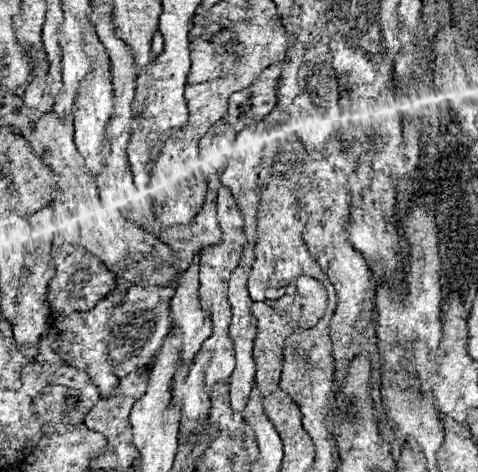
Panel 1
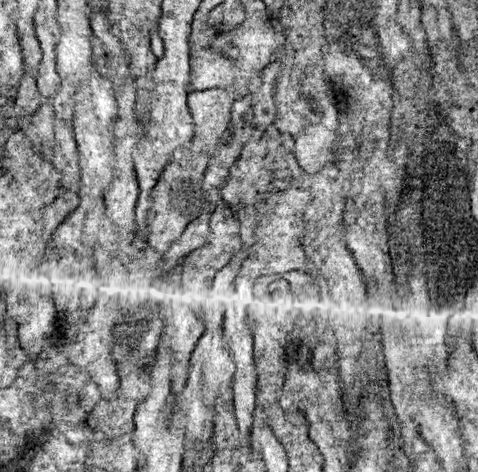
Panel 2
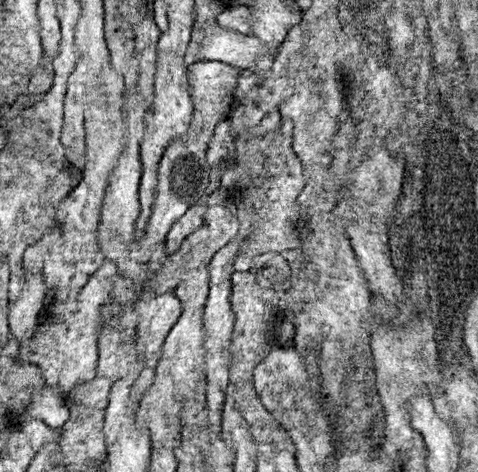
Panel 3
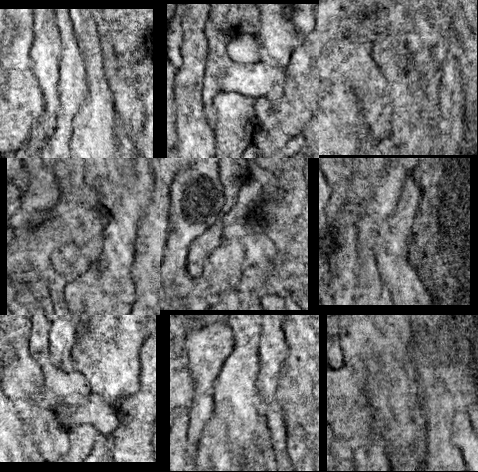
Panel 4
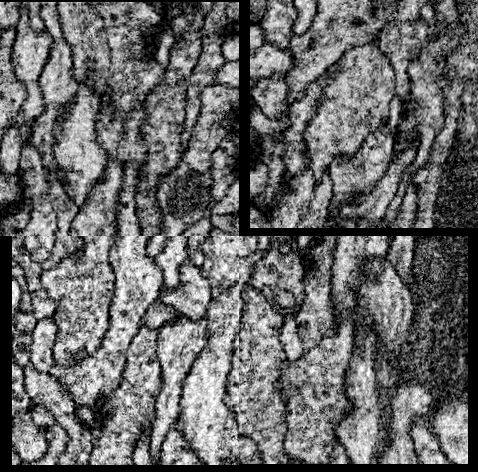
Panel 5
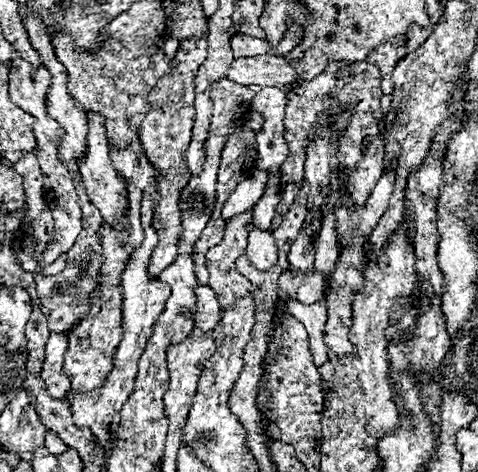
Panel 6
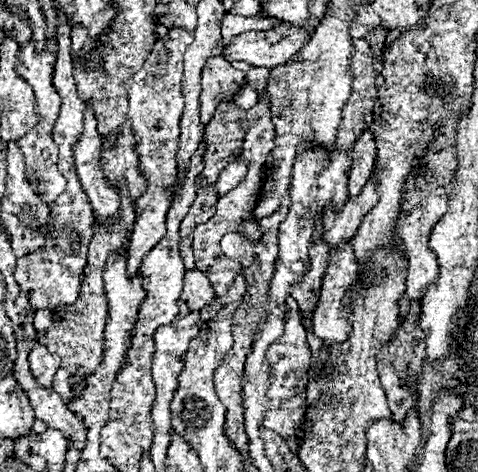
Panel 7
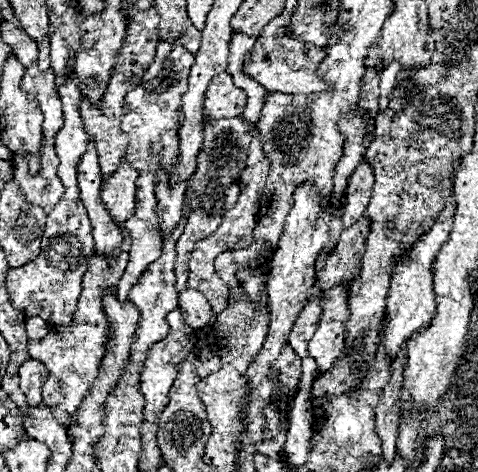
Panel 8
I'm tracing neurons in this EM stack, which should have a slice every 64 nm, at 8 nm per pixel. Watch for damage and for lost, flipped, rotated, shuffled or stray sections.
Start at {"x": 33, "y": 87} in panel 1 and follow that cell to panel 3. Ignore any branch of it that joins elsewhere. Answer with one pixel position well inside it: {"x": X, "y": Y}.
{"x": 41, "y": 82}

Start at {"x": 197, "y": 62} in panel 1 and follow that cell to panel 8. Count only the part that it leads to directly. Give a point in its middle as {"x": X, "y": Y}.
{"x": 284, "y": 65}

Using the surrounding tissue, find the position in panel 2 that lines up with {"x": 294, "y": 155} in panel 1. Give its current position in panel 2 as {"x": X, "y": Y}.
{"x": 290, "y": 171}

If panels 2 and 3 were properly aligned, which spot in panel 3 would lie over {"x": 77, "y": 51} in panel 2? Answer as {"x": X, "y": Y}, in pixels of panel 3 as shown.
{"x": 92, "y": 29}

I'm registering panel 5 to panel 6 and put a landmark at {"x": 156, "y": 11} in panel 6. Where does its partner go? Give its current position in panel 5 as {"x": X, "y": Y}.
{"x": 154, "y": 15}

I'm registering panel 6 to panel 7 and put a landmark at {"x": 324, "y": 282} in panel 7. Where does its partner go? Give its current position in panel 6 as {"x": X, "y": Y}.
{"x": 335, "y": 304}

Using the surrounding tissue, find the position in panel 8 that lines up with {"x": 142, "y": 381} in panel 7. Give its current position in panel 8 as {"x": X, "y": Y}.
{"x": 131, "y": 396}

